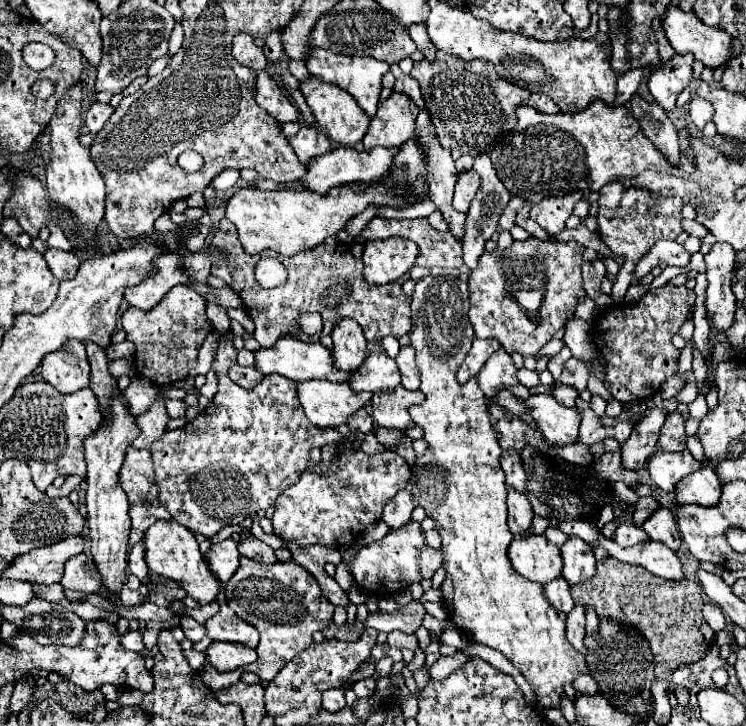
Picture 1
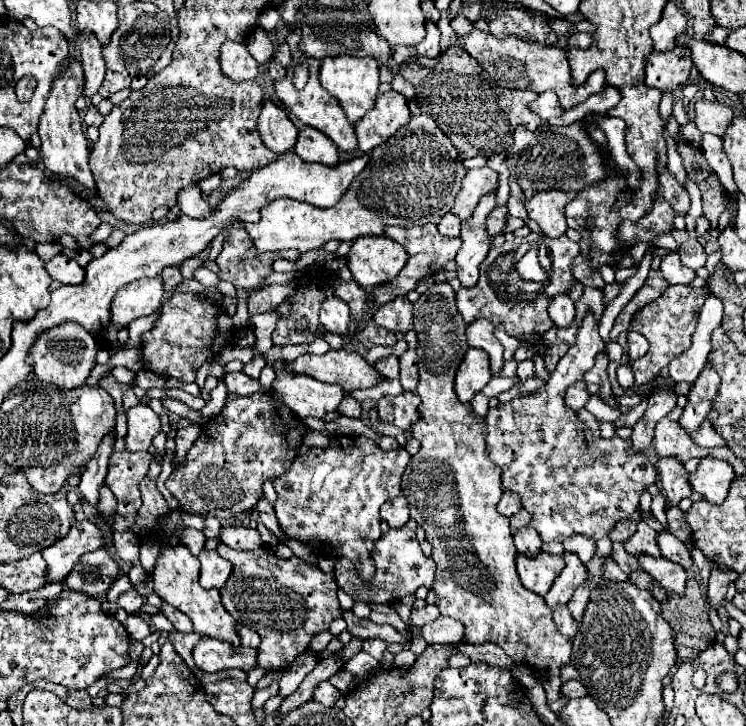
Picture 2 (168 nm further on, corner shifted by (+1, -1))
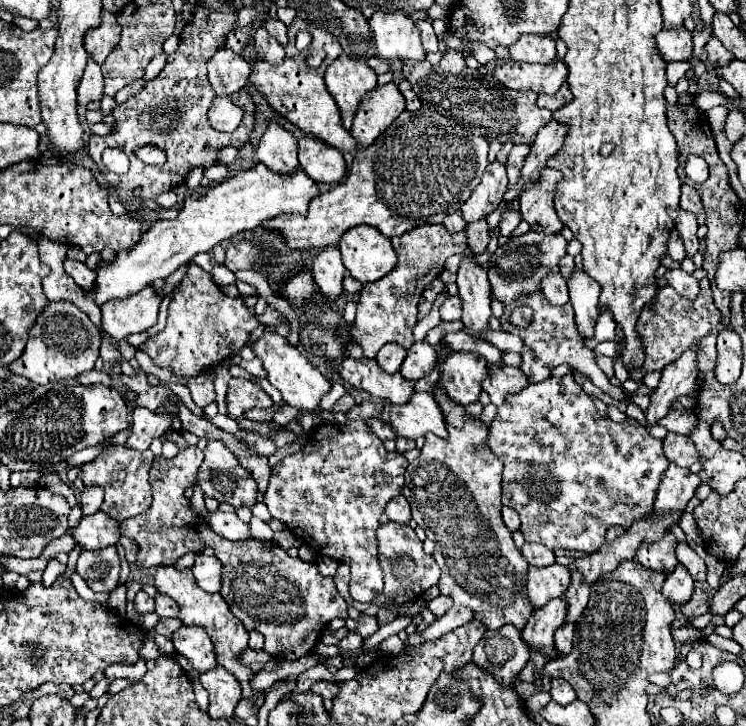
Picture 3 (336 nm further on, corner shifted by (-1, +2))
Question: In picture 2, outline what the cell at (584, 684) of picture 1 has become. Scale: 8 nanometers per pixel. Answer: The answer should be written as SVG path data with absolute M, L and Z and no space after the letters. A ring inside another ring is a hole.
M568 680L562 684L562 696L570 696L570 698L580 698L580 696L586 696L586 690L580 692L584 686L578 682L578 680Z

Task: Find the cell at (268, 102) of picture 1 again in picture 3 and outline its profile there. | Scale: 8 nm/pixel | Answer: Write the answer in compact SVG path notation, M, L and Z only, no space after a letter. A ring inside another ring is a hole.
M270 123L260 139L256 157L274 173L286 175L298 169L298 141L280 125Z

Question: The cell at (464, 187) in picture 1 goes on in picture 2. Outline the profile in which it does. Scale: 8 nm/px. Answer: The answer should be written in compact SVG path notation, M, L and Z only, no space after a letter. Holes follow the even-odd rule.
M488 166L468 170L468 174L462 180L462 188L456 196L456 204L452 206L452 214L456 214L460 220L466 220L468 216L472 216L480 196L496 190L496 186L498 186L498 174Z

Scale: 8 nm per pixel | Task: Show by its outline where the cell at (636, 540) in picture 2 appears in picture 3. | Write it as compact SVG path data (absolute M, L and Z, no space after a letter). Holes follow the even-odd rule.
M666 533L654 545L644 545L642 549L638 549L636 559L644 567L650 567L650 569L666 569L670 573L678 565L678 559L676 559L676 553L674 553L676 551L676 545L678 545L678 539L672 533Z

